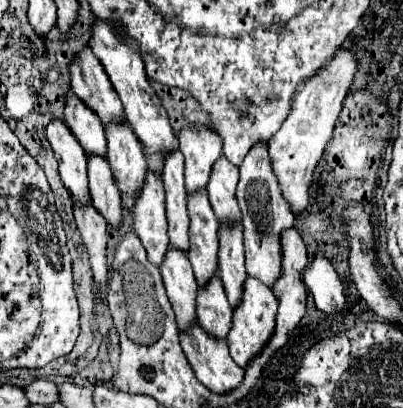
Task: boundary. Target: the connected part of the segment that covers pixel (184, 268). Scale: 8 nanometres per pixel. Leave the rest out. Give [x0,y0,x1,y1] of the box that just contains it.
[160,245,198,329]

